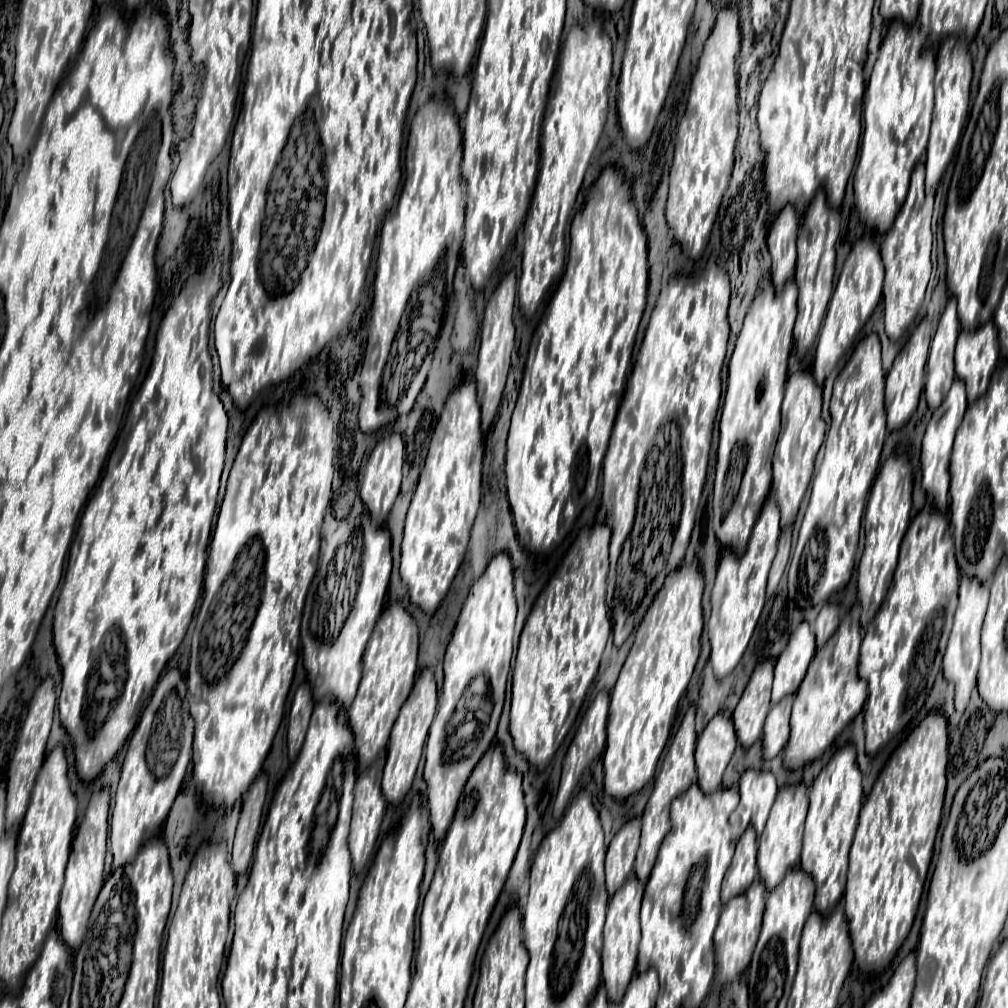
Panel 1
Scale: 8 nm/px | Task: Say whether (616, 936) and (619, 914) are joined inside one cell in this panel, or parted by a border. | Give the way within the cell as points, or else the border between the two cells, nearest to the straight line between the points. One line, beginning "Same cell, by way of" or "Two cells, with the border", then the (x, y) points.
Same cell, by way of (624, 935)

